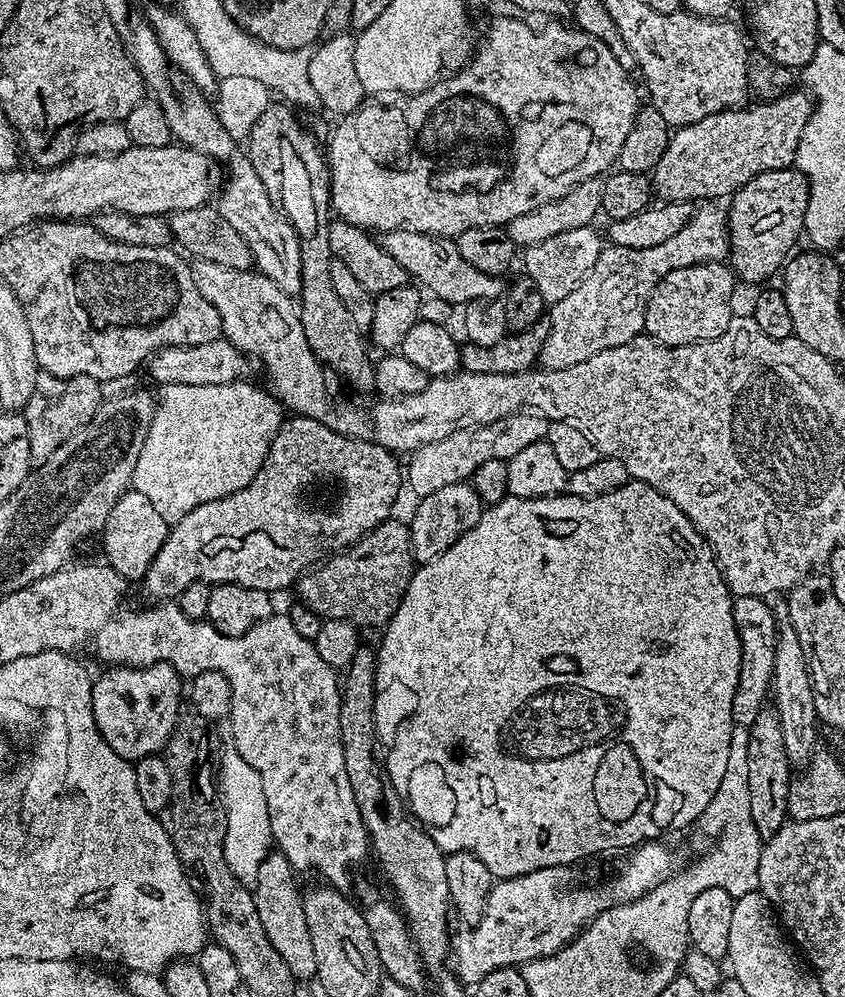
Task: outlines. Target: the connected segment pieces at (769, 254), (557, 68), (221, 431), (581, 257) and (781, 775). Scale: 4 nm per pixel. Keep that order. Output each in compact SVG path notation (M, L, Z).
M795 167L763 172L733 192L728 204L728 247L730 267L741 281L763 285L772 275L783 269L790 253L797 247L796 239L804 232L804 215L808 200L808 180Z
M543 12L515 15L496 16L489 22L472 61L461 72L456 72L445 80L437 79L419 92L406 94L406 104L414 110L414 132L408 132L406 128L404 132L370 132L370 106L367 102L339 121L340 125L333 130L328 148L326 144L327 164L331 169L330 204L339 219L365 230L378 228L378 231L385 233L401 228L441 238L455 238L471 228L496 230L499 229L499 224L500 227L506 226L514 218L530 214L538 206L562 198L562 194L566 194L574 186L603 177L619 161L622 146L630 130L636 125L642 109L640 96L632 85L633 77L624 72L622 66L618 66L618 58L614 58L614 54L610 54L610 50L606 50L606 46L602 46L598 38L584 34L571 23Z
M225 382L223 384L210 384L198 386L186 386L185 384L165 384L159 389L160 405L156 408L156 413L151 413L147 432L142 442L142 450L138 454L138 462L134 466L134 474L132 475L131 487L138 494L146 494L146 498L154 506L154 510L158 510L158 514L162 514L162 518L169 522L175 522L183 518L187 512L194 510L198 506L202 506L206 502L214 502L223 496L234 494L238 490L242 490L254 478L254 474L258 474L258 470L262 466L262 462L266 458L266 454L272 445L272 439L278 434L282 423L282 405L269 395L263 387L255 388L252 384L236 384L238 382Z
M589 226L587 228L579 228L578 230L566 230L563 234L554 234L554 238L546 238L546 242L530 244L523 249L523 271L534 282L534 286L538 286L538 294L542 294L545 305L551 306L562 298L566 298L566 294L570 294L570 290L577 288L586 278L586 274L590 274L594 262L598 262L601 252L606 247L606 240L604 236L603 238L600 237L594 229L595 227Z
M766 706L759 712L749 728L748 778L750 782L750 805L755 828L762 840L777 833L787 821L790 774L792 761L785 748L780 714L774 706Z

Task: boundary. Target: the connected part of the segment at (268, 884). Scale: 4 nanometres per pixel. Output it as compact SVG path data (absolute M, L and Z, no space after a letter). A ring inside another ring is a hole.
M274 850L260 865L256 875L256 909L258 918L262 918L262 930L266 930L266 938L270 938L270 946L274 946L278 958L282 958L294 981L311 981L316 974L314 942L310 942L310 926L306 926L306 910L301 889L296 889L296 880L292 877L292 863L281 852Z

